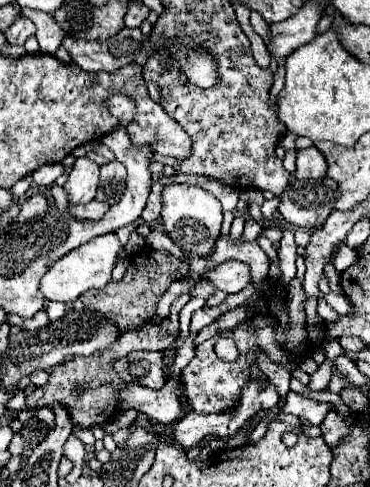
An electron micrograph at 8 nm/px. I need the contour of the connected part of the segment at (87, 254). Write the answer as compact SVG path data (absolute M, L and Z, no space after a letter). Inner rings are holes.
M114 233L96 237L92 241L88 241L86 245L80 245L78 249L70 251L68 255L64 255L62 259L58 259L42 277L40 281L40 289L42 295L48 301L62 301L62 303L72 303L76 297L80 297L84 291L88 289L98 289L104 287L106 281L110 281L110 273L114 267L114 259L116 253L120 251L120 243L116 239Z

